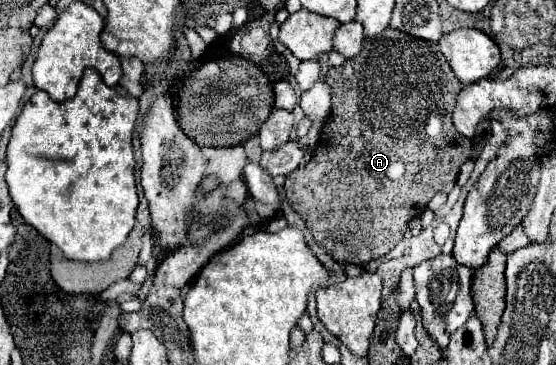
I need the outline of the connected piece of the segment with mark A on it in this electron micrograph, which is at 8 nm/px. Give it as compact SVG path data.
M388 27L386 31L382 31L380 35L376 35L372 39L364 39L362 51L354 59L348 59L344 65L330 67L328 73L324 75L324 81L328 83L328 87L332 91L332 113L330 113L330 117L326 119L326 123L322 127L320 139L318 139L318 143L314 147L314 157L302 169L296 169L286 177L284 191L286 191L286 199L292 205L292 209L298 211L298 215L304 219L306 227L310 229L316 245L320 245L334 261L338 261L342 265L352 263L352 265L364 267L370 261L374 261L378 257L384 257L386 253L390 253L398 245L398 241L402 239L404 231L408 229L408 221L414 219L422 209L428 207L428 203L434 197L434 193L438 193L438 191L448 193L456 185L460 165L472 153L472 141L468 139L468 151L466 151L466 137L458 135L458 131L456 131L456 127L452 123L452 111L454 111L458 91L462 89L462 83L452 73L452 69L450 69L446 57L442 55L438 43L422 41L418 37L406 35L406 33L396 31L392 27Z

